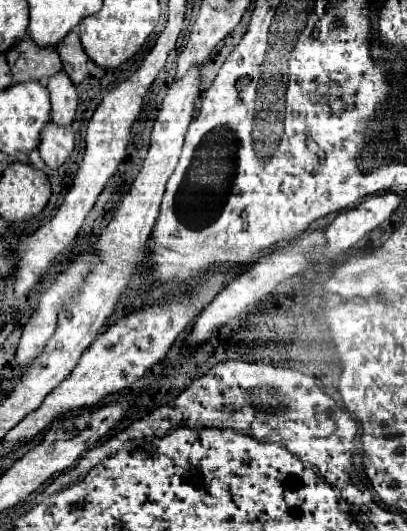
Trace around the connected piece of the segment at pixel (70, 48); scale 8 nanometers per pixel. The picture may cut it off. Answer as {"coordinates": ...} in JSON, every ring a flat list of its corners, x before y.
{"coordinates":[[70,30,70,34,66,34,66,38,62,38,58,42,58,54,64,62,62,64,64,72,72,78,74,84,80,84,88,74,88,70,86,70,88,54,84,52,84,46,82,46,76,30]]}

